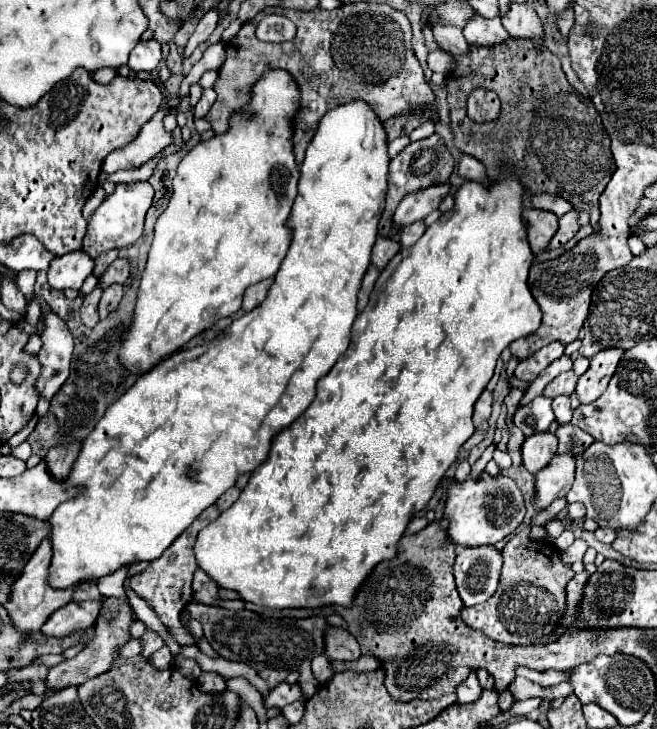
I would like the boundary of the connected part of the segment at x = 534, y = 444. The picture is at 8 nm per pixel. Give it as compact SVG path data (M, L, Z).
M546 431L546 433L526 437L526 441L522 445L524 445L522 447L524 449L524 461L522 463L530 473L536 473L542 467L546 467L548 461L556 455L558 439L554 433Z

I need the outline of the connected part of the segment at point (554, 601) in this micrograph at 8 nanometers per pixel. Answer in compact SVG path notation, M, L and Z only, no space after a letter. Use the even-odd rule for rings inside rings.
M518 531L502 549L504 567L498 591L482 605L466 607L462 611L462 619L474 627L484 631L490 639L506 643L506 645L530 645L536 639L542 639L554 631L556 619L566 609L566 583L574 577L570 565L560 561L560 553L554 545L546 541L528 539L528 531Z

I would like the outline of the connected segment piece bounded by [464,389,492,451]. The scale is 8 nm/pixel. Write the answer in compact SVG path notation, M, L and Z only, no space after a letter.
M488 389L482 391L482 395L478 397L476 405L474 405L474 435L464 443L464 449L472 449L472 445L478 445L488 431L488 417L490 417L490 403L492 403L492 393Z

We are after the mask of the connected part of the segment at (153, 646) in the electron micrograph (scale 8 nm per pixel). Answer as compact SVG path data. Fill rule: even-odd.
M146 631L144 633L144 637L142 637L142 641L144 641L144 651L142 651L142 655L144 657L148 657L148 655L152 655L156 649L160 649L162 645L164 645L164 641L162 641L162 637L158 635L158 633L154 633L154 631Z

